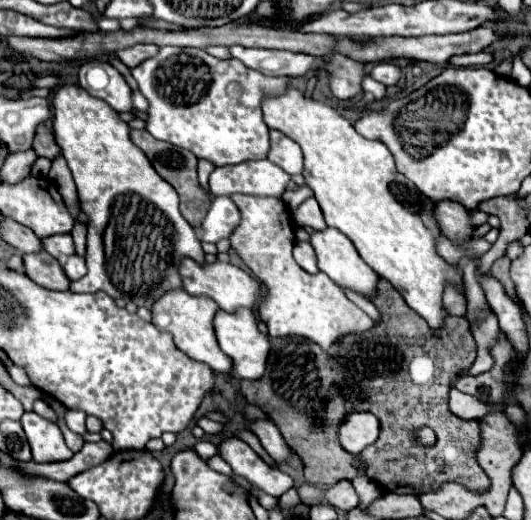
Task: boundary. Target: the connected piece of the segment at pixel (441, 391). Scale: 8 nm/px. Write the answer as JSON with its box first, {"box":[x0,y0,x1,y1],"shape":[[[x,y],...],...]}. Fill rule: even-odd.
{"box":[240,279,490,495],"shape":[[[380,279],[378,293],[372,301],[382,313],[382,321],[376,323],[376,329],[372,329],[372,333],[344,337],[344,341],[340,345],[334,345],[328,353],[324,353],[318,345],[304,337],[270,339],[272,349],[264,377],[258,381],[240,381],[244,399],[264,409],[264,413],[276,423],[288,447],[304,461],[304,477],[312,485],[334,485],[340,479],[354,479],[358,475],[354,463],[360,461],[366,465],[366,475],[376,485],[382,485],[384,491],[422,495],[426,491],[438,491],[440,485],[454,481],[464,485],[472,493],[486,493],[490,489],[490,481],[476,461],[476,451],[480,449],[480,421],[460,419],[448,409],[448,393],[452,389],[452,381],[456,381],[456,377],[466,371],[476,359],[476,343],[466,317],[454,317],[442,333],[434,333],[418,313],[408,309],[406,301],[400,299],[400,295],[396,295],[396,289],[384,279]],[[416,355],[428,355],[434,361],[436,377],[432,383],[416,385],[408,377],[408,365]],[[354,411],[368,411],[380,421],[378,441],[364,449],[360,455],[348,453],[338,439],[340,421]],[[420,427],[434,429],[436,443],[432,447],[422,447],[416,441],[416,429]]]}

